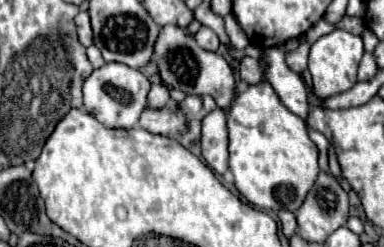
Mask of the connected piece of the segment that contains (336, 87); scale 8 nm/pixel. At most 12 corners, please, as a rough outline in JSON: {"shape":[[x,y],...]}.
{"shape":[[335,29],[309,51],[315,97],[357,83],[361,37]]}

